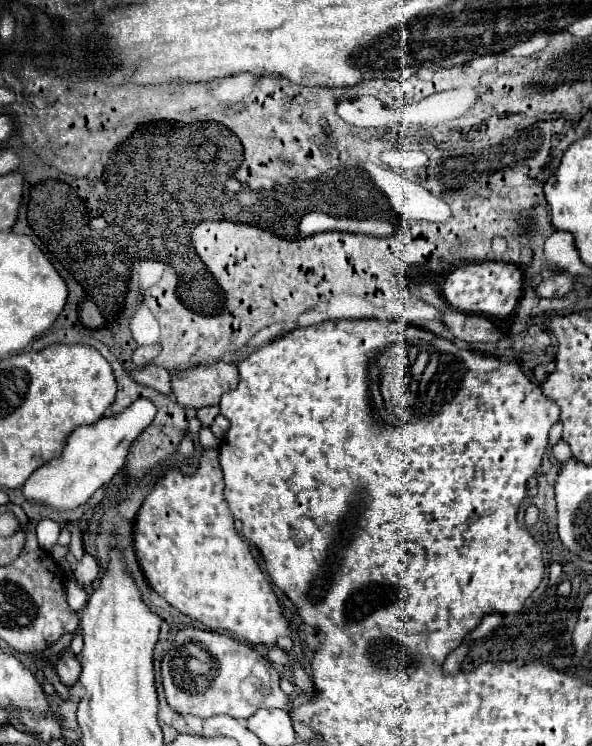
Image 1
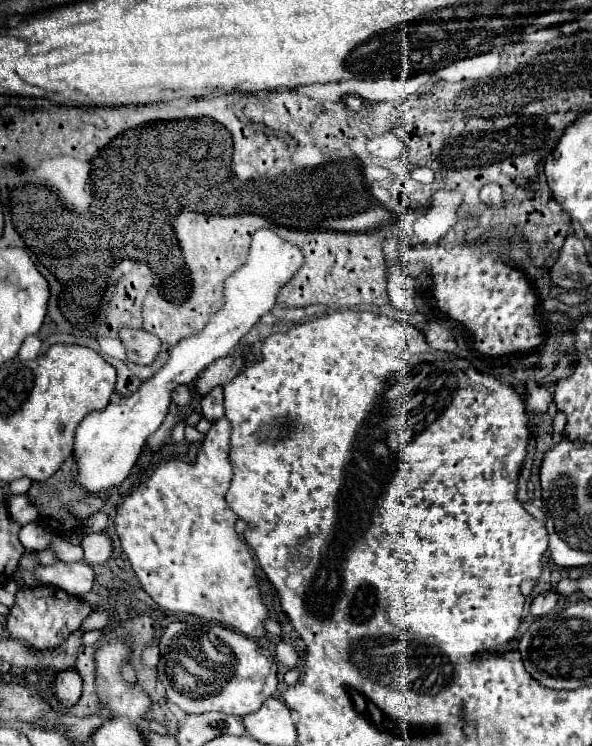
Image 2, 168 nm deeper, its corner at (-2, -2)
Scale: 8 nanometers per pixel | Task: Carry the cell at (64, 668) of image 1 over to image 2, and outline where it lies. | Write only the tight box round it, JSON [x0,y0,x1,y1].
[54,670,82,708]

